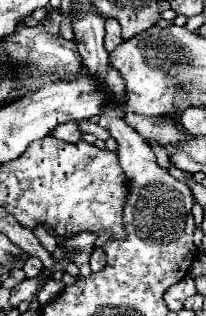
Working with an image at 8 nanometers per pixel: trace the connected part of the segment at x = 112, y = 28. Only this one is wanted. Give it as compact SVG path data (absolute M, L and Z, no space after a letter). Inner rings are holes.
M106 20L106 38L104 38L104 46L106 46L106 50L112 52L120 42L122 42L120 24L118 24L116 20Z

